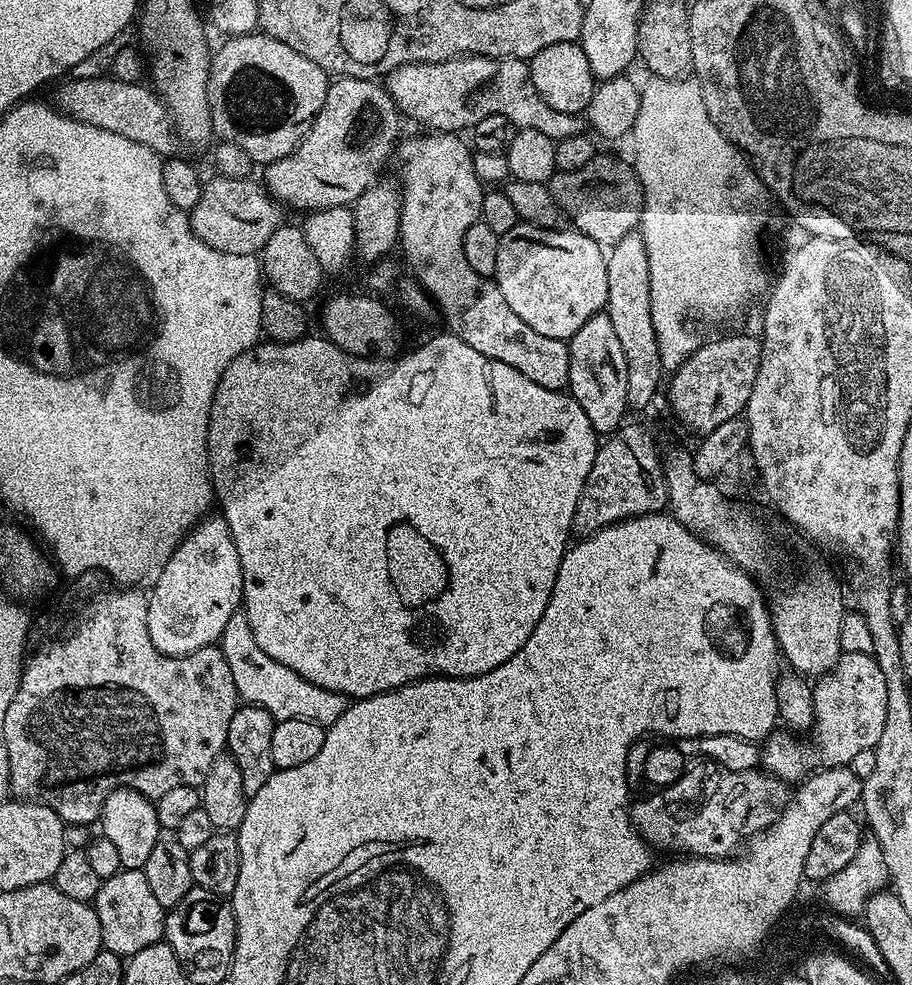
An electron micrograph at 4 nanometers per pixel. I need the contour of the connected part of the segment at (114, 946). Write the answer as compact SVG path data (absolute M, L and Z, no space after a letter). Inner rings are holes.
M125 868L101 883L94 901L98 922L102 926L102 945L115 956L127 958L146 950L146 946L164 940L166 909L154 898L150 882L139 868Z

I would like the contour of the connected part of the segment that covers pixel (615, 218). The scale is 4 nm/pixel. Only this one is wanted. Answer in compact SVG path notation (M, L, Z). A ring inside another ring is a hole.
M598 154L582 170L555 171L547 183L554 202L565 217L572 219L571 227L577 232L594 238L601 246L611 246L626 234L640 227L640 215L644 209L644 191L636 169L631 163L616 156Z

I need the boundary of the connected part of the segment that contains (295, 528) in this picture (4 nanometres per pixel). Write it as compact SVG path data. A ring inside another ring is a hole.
M309 334L309 335L307 335L307 336L305 336L305 337L304 337L304 339L302 339L302 340L295 340L295 341L294 341L294 342L290 342L290 343L289 343L289 344L277 344L277 343L275 343L275 342L260 342L260 343L257 343L257 345L256 345L256 347L255 347L255 348L248 348L248 349L247 349L247 350L245 350L245 352L243 352L243 353L242 353L242 354L238 354L238 358L234 358L234 362L230 362L230 366L226 366L226 370L225 370L225 371L224 371L224 373L223 373L223 374L222 374L222 378L221 378L221 379L220 379L220 381L219 381L219 382L218 382L218 386L217 386L217 387L216 387L216 389L215 389L215 390L214 390L214 398L213 398L213 399L212 399L212 405L211 405L211 406L210 406L210 418L209 418L209 419L208 419L208 470L209 470L209 472L211 472L211 473L212 473L212 491L213 491L213 493L214 493L214 500L215 500L215 503L216 503L216 504L217 504L217 505L218 505L218 508L219 508L219 504L220 504L220 508L221 508L221 509L220 509L220 508L219 508L219 511L220 511L220 512L221 512L221 513L222 513L222 515L223 515L223 517L224 517L224 521L225 521L225 522L226 522L226 523L227 523L227 524L228 524L228 525L229 525L229 526L230 526L230 534L231 534L231 535L232 535L232 537L233 537L233 538L234 538L234 546L238 546L238 558L239 558L239 559L240 559L240 561L241 561L241 562L242 562L242 582L243 582L243 583L244 583L244 598L243 598L243 601L242 601L242 612L243 612L243 615L245 615L245 616L247 616L247 617L248 617L248 625L249 625L249 626L250 626L250 630L251 630L251 631L252 631L252 633L253 633L253 634L254 634L254 642L258 642L258 646L262 646L262 650L266 650L266 654L270 654L270 658L274 658L274 662L282 662L282 666L286 666L286 667L287 667L287 668L289 668L289 669L290 669L290 670L294 670L294 674L302 674L302 678L306 678L306 682L314 682L314 686L322 686L322 687L323 687L323 688L325 688L325 689L326 689L326 690L330 690L330 691L331 691L331 692L337 692L337 693L338 693L338 694L342 694L342 695L343 695L343 696L347 696L347 697L349 697L349 698L363 698L363 697L365 697L365 696L377 696L377 695L378 695L378 694L382 694L382 693L383 693L383 692L391 692L391 691L392 691L392 689L394 689L394 688L401 688L401 686L402 686L402 685L403 685L403 684L413 684L413 682L414 682L414 681L416 681L416 680L426 680L426 679L428 679L428 677L430 677L430 676L481 676L481 675L482 675L482 674L486 674L486 673L487 673L487 672L489 672L489 671L490 671L490 670L494 670L494 669L495 669L495 668L497 668L497 667L498 667L498 666L502 666L502 662L506 662L506 661L507 661L507 660L508 660L508 659L509 659L509 658L510 658L510 657L512 657L512 656L513 656L513 654L514 654L514 653L516 653L516 652L517 652L517 650L519 650L519 649L520 649L520 648L521 648L521 647L522 647L522 646L523 646L523 644L524 644L524 643L525 643L525 642L526 642L526 638L530 638L530 634L531 634L531 633L532 633L532 631L533 631L533 630L534 630L534 626L538 626L538 622L539 622L539 621L540 621L540 619L541 619L541 618L542 618L542 614L543 614L543 613L544 613L544 611L545 611L545 610L546 610L546 606L547 606L547 605L548 605L548 603L549 603L549 602L550 602L550 598L551 598L551 597L552 597L552 591L553 591L553 590L554 590L554 582L555 582L555 581L556 581L556 579L557 579L557 578L558 578L558 570L559 570L559 569L560 569L560 563L561 563L561 562L562 562L562 558L563 558L563 557L564 557L564 554L565 554L565 552L567 552L567 551L568 551L568 549L569 549L569 547L570 547L570 539L569 539L569 540L568 540L568 532L569 532L569 533L571 533L571 532L572 532L572 531L573 531L573 527L572 527L572 523L573 523L573 522L574 522L574 514L575 514L575 513L576 513L576 507L577 507L577 506L578 506L578 498L579 498L579 497L580 497L580 495L581 495L581 494L582 494L582 490L583 490L583 489L584 489L584 487L585 487L585 486L586 486L586 478L587 478L587 477L588 477L588 475L589 475L589 474L590 474L590 466L594 466L594 458L595 458L595 457L596 457L596 449L597 449L597 447L598 447L598 434L597 434L597 432L596 432L596 431L595 431L595 430L594 430L594 426L590 426L590 418L586 418L586 414L585 414L585 413L584 413L584 411L583 411L583 410L582 410L582 406L578 406L578 402L577 402L577 401L576 401L576 399L574 399L574 398L573 398L573 396L571 396L571 394L569 394L569 393L568 393L568 392L567 392L567 391L564 391L564 390L561 390L561 391L559 391L559 392L555 392L555 391L554 391L554 390L546 390L546 386L538 386L538 382L530 382L530 378L526 378L526 374L518 374L518 370L514 370L514 366L506 366L506 362L498 362L498 361L497 361L497 360L491 360L491 359L490 359L490 358L486 358L486 354L478 354L478 350L474 350L474 346L466 346L466 342L462 342L462 338L458 338L458 337L457 337L457 336L454 336L454 335L451 335L451 334L443 334L443 335L444 335L444 336L432 336L432 337L430 337L430 338L429 338L429 340L428 340L428 341L426 341L426 342L425 342L425 344L420 344L420 345L418 345L418 346L417 346L417 348L416 348L416 349L414 349L414 350L413 350L413 352L408 352L408 353L406 353L406 354L405 354L405 356L403 356L403 354L400 354L400 355L397 355L397 356L396 356L396 357L395 357L395 358L369 358L369 357L367 357L367 356L355 356L355 355L354 355L354 354L346 354L346 350L342 350L342 349L341 349L341 348L339 348L339 347L338 347L338 346L337 346L337 344L334 344L334 343L332 343L332 341L331 341L331 340L329 340L329 339L327 339L327 338L325 338L325 337L324 337L324 336L323 336L323 335L320 335L320 334L317 334L317 336L315 336L315 334Z

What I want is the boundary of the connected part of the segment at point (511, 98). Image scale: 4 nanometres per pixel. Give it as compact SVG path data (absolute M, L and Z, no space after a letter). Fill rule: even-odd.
M461 54L452 60L445 60L443 64L407 64L388 73L386 87L392 100L405 117L417 120L425 124L425 129L435 130L437 133L451 132L463 133L471 130L482 118L490 118L490 114L502 114L515 124L517 129L529 128L530 130L542 130L546 138L561 140L570 138L574 134L584 132L586 120L583 115L571 116L562 110L554 110L554 106L546 106L546 102L534 90L534 82L530 78L528 64L522 60L492 60L489 56L469 56Z

